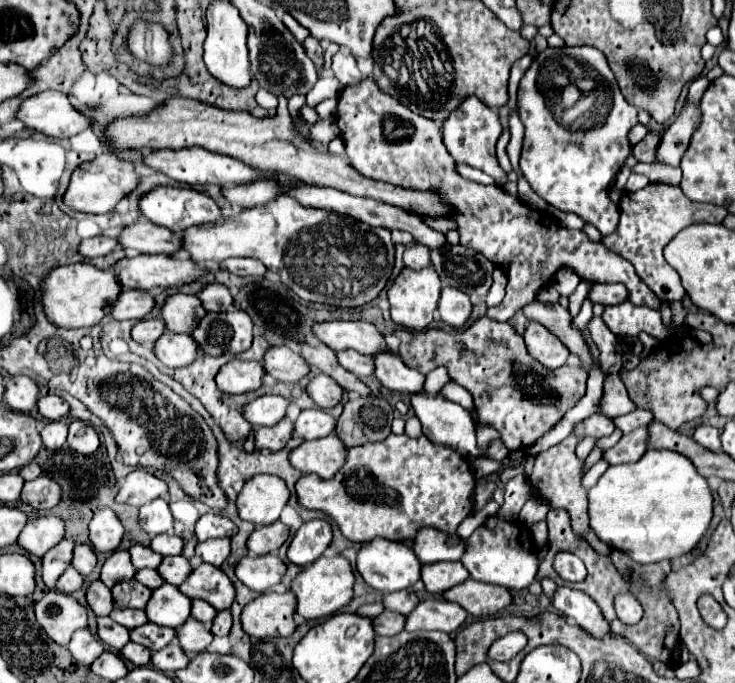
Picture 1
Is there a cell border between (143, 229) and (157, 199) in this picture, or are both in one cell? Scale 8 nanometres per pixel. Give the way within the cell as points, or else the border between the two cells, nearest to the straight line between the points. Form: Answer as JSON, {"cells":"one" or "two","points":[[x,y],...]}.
{"cells":"two","points":[[142,216],[151,220],[154,224],[158,224],[158,226],[164,226],[164,228],[168,228],[172,232],[182,234]]}

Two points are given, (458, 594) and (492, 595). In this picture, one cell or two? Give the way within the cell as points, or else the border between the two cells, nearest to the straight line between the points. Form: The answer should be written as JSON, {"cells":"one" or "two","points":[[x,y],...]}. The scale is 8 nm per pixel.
{"cells":"one","points":[[475,589]]}

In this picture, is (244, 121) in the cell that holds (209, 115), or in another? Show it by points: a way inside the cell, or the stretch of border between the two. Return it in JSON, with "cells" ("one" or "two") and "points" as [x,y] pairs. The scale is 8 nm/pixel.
{"cells":"one","points":[[227,116]]}

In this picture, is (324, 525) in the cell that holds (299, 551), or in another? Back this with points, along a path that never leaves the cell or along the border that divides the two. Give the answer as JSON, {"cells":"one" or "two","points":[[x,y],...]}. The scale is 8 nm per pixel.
{"cells":"one","points":[[305,547],[323,539]]}

